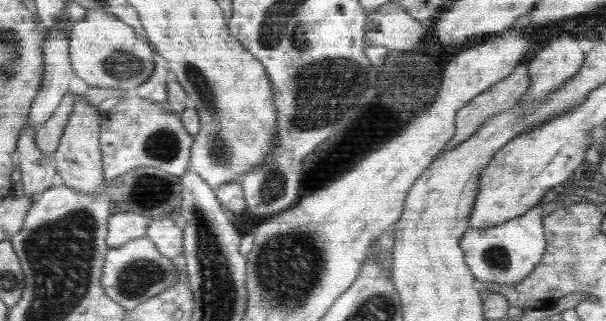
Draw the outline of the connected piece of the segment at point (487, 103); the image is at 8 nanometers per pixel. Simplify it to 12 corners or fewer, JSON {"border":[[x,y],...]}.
{"border":[[528,61],[473,98],[456,114],[456,136],[467,142],[489,118],[512,109],[531,83]]}

